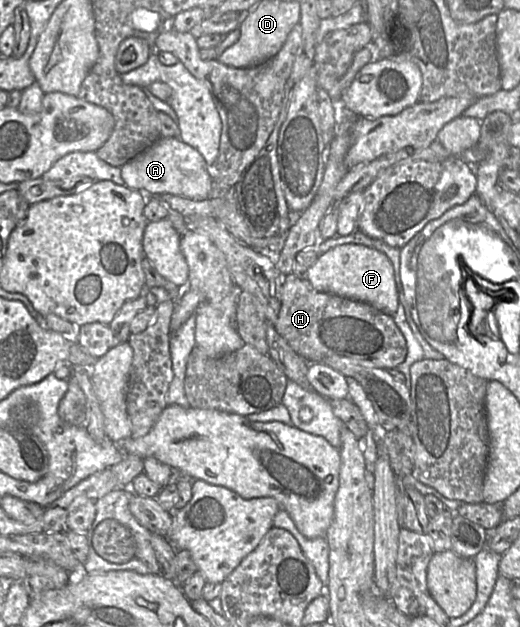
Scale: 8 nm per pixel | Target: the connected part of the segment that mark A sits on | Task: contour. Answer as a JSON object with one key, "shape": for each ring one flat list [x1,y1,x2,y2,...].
{"shape":[[160,137,153,145,125,163,121,177,125,185,146,196,171,194,192,200,209,199,213,192,213,171,202,155,179,137]]}

